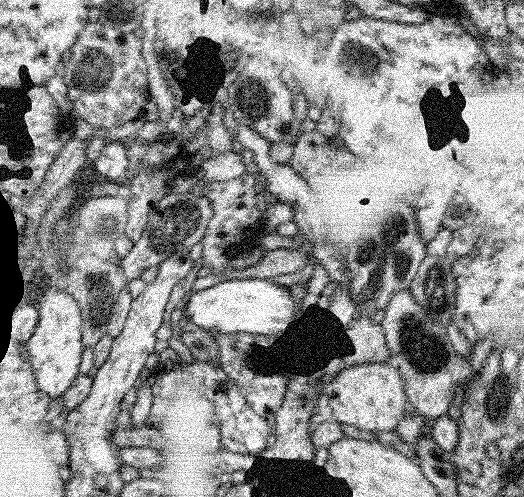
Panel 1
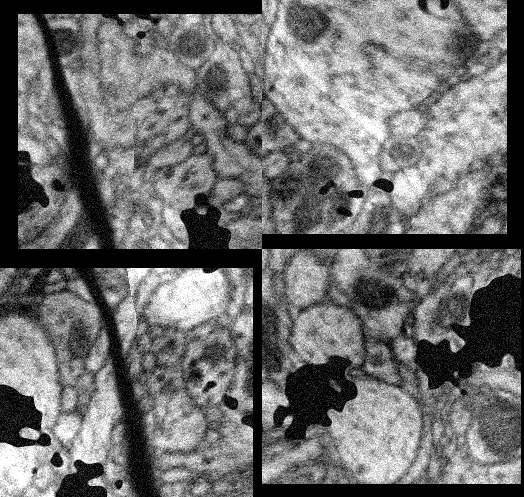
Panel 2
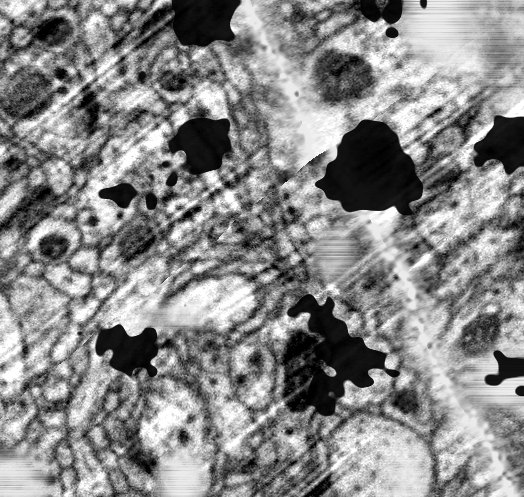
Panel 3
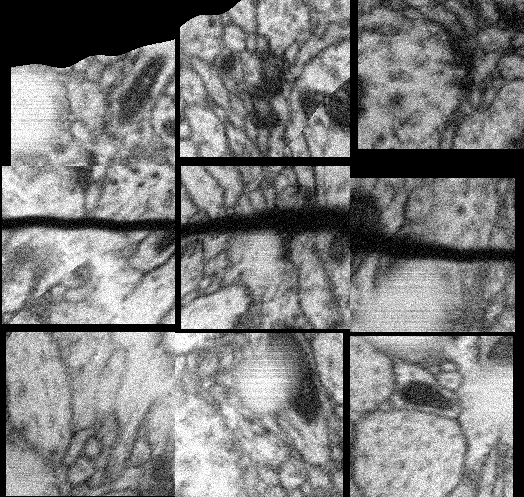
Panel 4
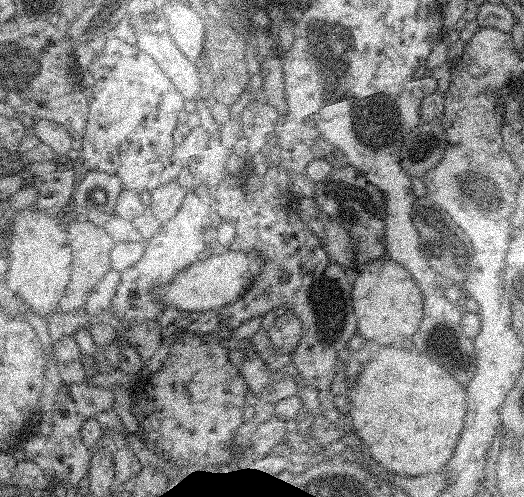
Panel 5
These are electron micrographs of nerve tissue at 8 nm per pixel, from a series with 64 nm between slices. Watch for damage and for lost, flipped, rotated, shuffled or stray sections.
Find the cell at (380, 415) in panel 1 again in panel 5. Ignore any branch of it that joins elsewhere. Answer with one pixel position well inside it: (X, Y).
(389, 300)

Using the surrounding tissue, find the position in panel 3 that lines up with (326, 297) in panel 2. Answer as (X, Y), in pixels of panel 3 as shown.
(369, 336)

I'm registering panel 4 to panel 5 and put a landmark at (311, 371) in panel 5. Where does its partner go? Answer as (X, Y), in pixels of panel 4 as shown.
(300, 439)

